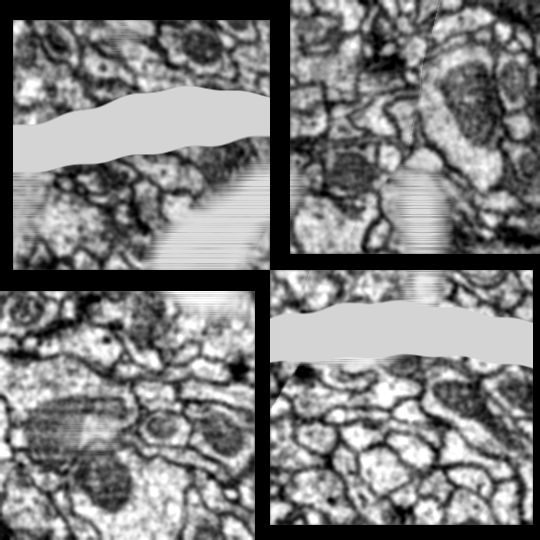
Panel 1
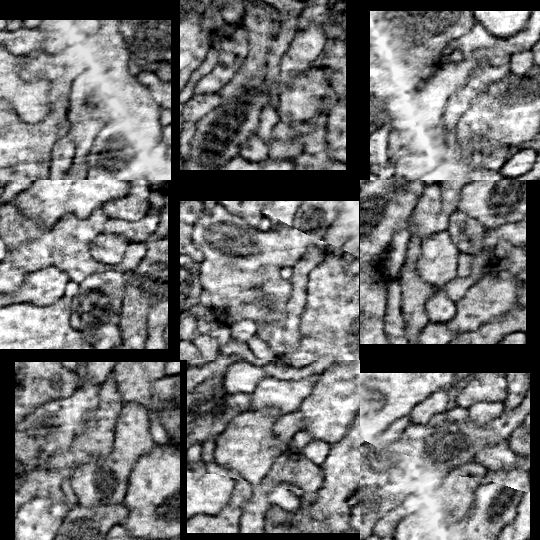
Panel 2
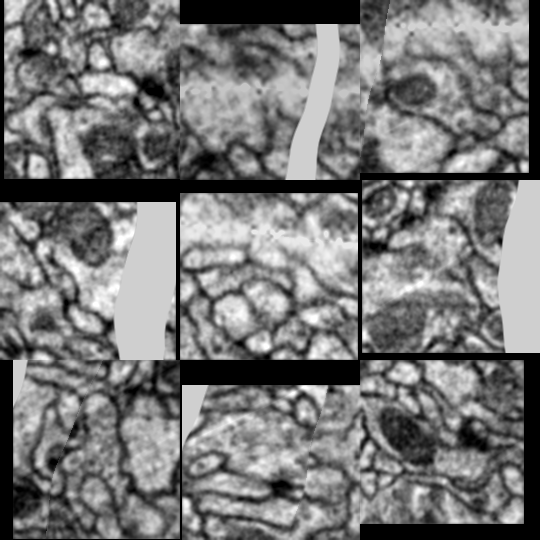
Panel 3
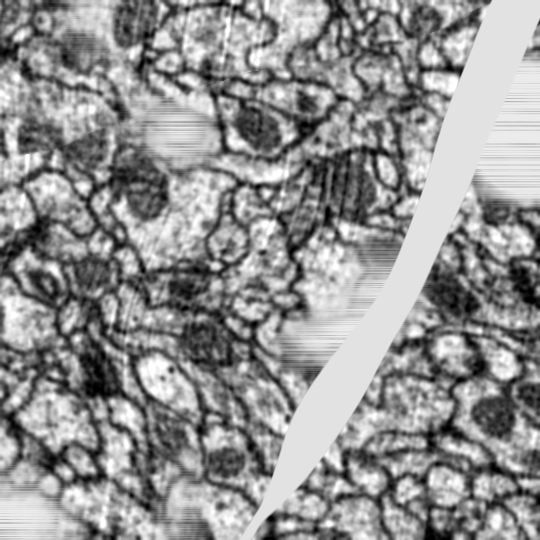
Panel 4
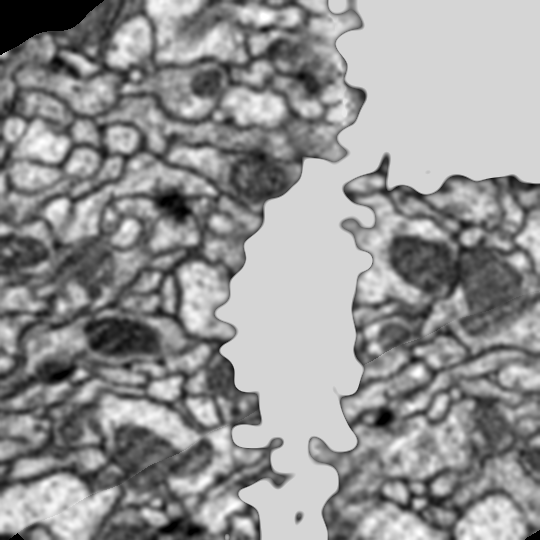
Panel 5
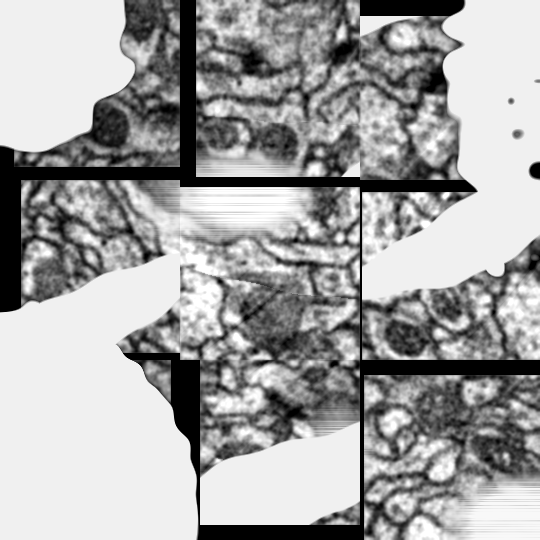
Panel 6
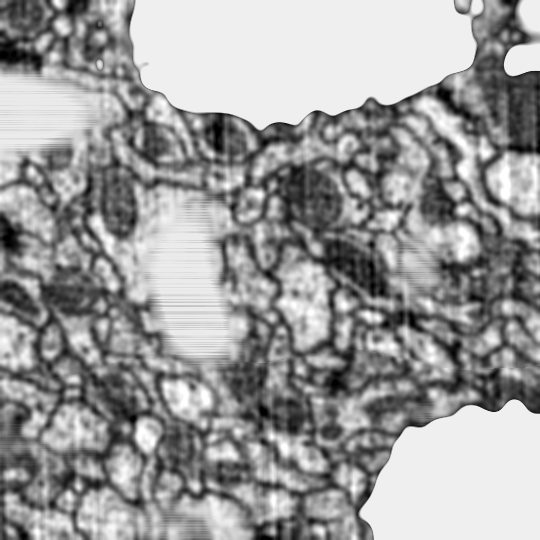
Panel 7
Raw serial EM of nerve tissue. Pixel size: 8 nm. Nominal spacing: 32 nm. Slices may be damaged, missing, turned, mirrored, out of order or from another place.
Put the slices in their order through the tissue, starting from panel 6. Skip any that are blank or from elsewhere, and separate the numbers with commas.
6, 5, 1, 3, 4, 2, 7

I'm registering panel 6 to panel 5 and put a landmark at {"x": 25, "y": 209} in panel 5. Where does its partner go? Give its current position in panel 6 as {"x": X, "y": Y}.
{"x": 469, "y": 484}

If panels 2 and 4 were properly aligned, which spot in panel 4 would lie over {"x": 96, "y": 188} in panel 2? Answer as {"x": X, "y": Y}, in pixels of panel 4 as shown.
{"x": 324, "y": 302}

